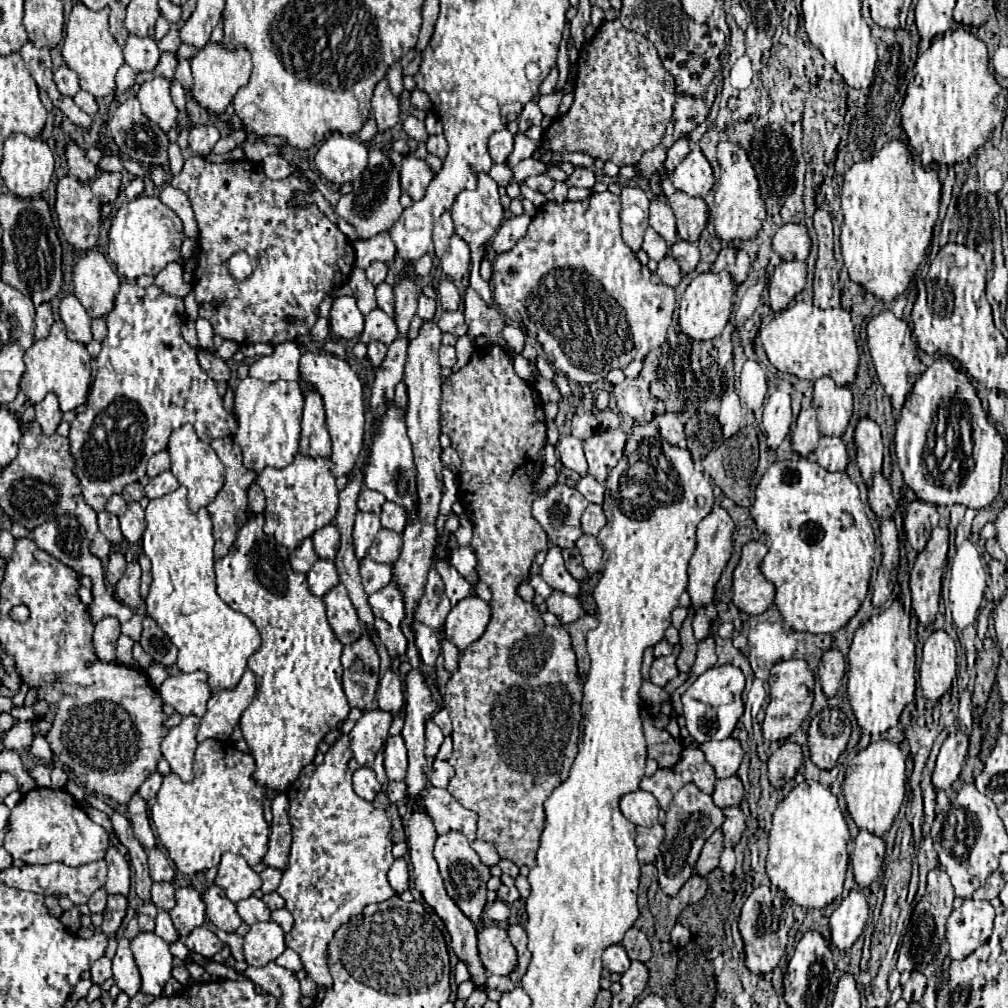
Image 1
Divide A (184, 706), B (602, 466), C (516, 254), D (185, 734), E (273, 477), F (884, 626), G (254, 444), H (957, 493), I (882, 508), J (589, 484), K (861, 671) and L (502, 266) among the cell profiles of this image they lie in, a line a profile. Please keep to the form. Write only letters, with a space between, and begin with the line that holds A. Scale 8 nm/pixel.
A
B
C L
D
E
F K
G
H
I
J

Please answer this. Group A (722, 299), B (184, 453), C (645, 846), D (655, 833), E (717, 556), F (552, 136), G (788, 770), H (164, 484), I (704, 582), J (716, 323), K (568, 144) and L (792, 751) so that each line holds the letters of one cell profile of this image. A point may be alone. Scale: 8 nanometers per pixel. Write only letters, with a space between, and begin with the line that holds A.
A J
B
C D
E I
F K
G L
H

